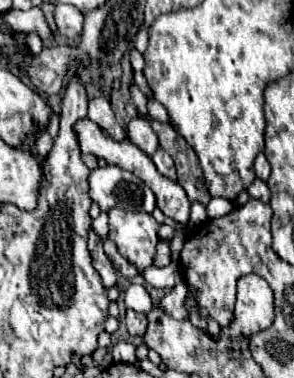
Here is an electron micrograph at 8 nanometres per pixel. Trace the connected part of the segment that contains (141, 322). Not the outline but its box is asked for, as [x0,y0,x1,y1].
[126,310,148,336]

